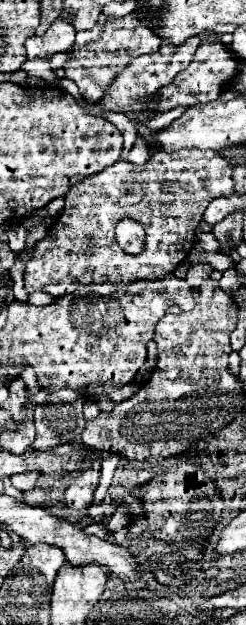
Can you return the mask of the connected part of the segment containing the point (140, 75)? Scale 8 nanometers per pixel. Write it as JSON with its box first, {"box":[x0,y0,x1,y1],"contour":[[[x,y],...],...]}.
{"box":[99,30,219,124],"contour":[[[205,30],[201,34],[191,37],[182,44],[173,44],[169,40],[163,40],[155,54],[147,54],[147,56],[137,56],[133,58],[133,62],[121,70],[121,74],[115,76],[115,80],[107,86],[99,106],[103,110],[111,110],[111,112],[121,112],[125,114],[129,120],[143,124],[149,118],[155,118],[159,112],[149,106],[151,98],[157,100],[161,98],[161,88],[165,88],[165,84],[171,84],[173,78],[185,70],[187,66],[194,60],[194,54],[201,42],[219,42],[219,36],[213,34],[211,30]]]}

